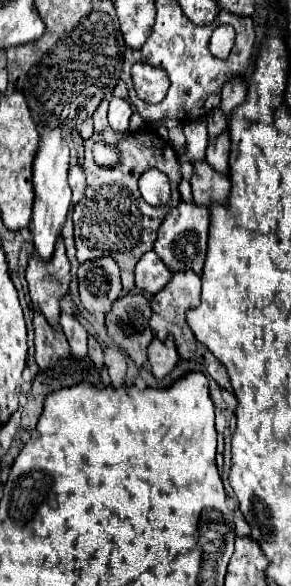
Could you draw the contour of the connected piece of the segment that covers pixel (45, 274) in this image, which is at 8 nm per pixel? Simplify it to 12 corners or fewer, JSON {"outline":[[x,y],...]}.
{"outline":[[59,238],[51,262],[29,260],[31,302],[49,326],[69,292],[69,260]]}

